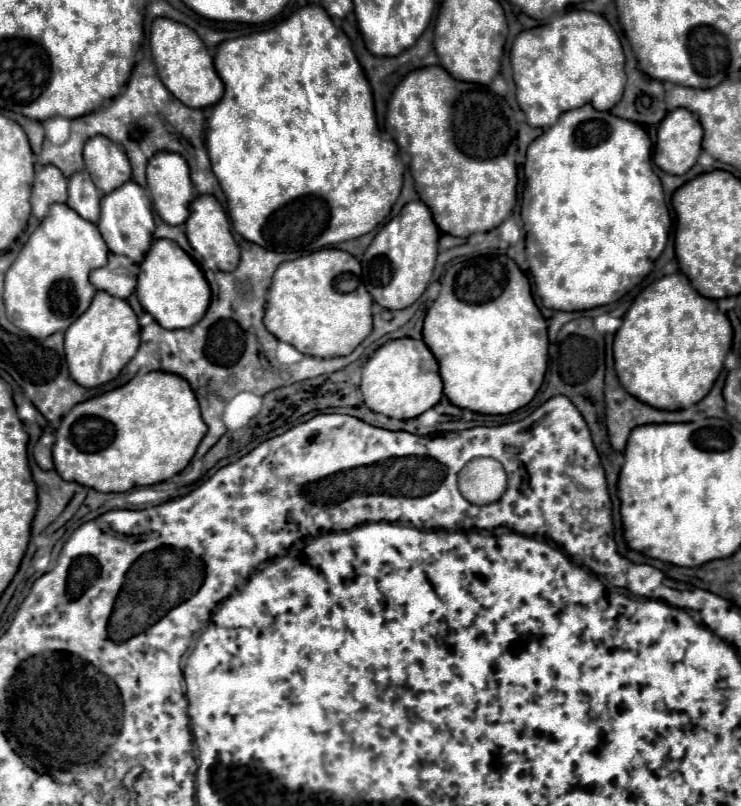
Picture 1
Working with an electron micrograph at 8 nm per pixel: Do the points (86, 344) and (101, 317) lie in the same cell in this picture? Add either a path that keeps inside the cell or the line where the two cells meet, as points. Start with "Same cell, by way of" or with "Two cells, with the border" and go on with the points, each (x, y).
Same cell, by way of (95, 328)

